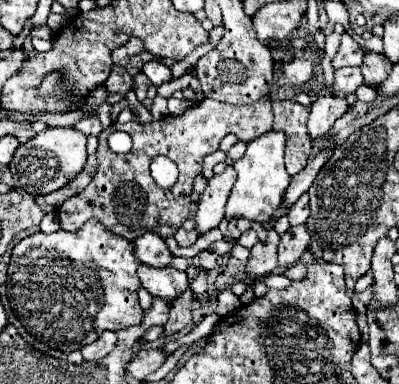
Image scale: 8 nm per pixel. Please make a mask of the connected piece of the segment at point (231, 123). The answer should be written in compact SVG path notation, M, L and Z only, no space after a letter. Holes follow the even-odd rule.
M264 96L254 104L232 106L216 102L212 98L204 98L200 104L188 108L182 116L166 116L162 120L154 120L144 126L138 122L128 122L128 124L116 122L110 128L130 134L132 150L126 154L114 154L106 144L108 130L104 130L98 136L100 146L96 156L100 160L100 168L94 180L86 186L86 190L82 190L78 196L68 198L62 204L62 208L58 210L60 228L66 232L76 232L82 228L82 224L88 218L98 218L110 232L126 240L136 240L136 236L142 236L148 230L160 230L160 236L166 238L172 236L188 218L194 178L202 174L204 156L218 150L218 144L224 138L224 130L226 134L236 134L238 140L246 144L256 140L256 136L270 132L272 102L268 96ZM160 154L176 162L180 170L176 184L166 190L160 188L150 176L150 162L154 156Z

